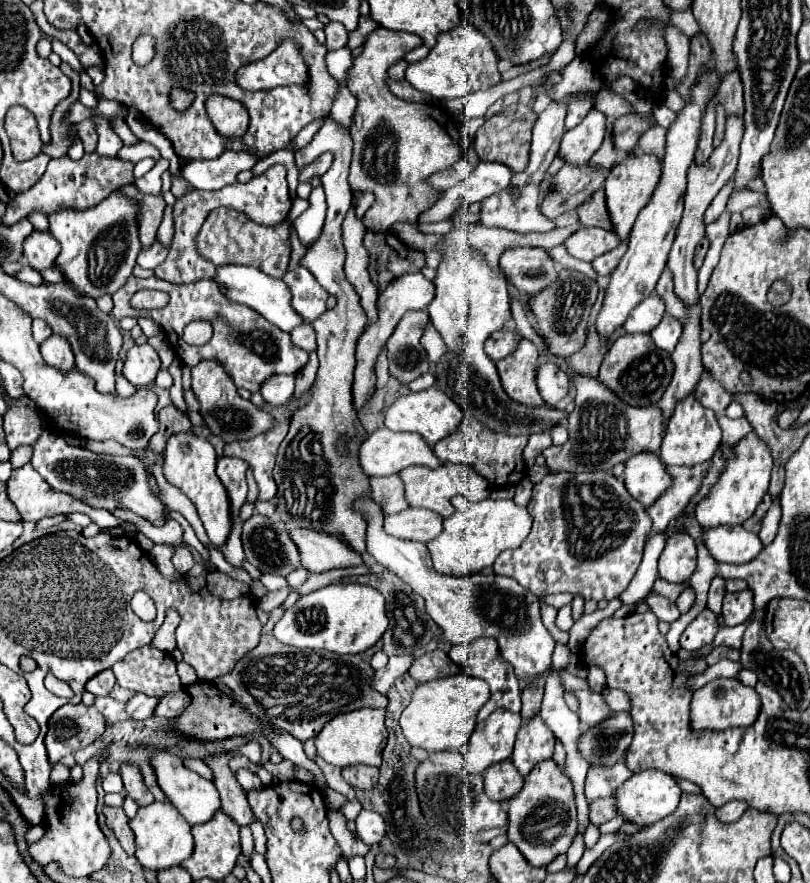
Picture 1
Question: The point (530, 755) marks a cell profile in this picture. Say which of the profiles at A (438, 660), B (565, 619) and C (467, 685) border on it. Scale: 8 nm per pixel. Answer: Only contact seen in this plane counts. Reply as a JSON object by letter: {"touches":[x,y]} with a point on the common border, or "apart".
{"A":"apart","B":"apart","C":"apart"}

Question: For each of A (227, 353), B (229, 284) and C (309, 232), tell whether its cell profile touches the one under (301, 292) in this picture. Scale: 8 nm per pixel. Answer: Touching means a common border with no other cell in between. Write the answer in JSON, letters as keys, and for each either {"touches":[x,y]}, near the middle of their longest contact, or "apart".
{"A":"apart","B":{"touches":[291,300]},"C":"apart"}

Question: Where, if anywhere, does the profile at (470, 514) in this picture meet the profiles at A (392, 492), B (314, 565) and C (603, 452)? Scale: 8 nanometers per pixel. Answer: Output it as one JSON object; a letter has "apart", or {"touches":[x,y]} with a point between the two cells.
{"A":"apart","B":"apart","C":"apart"}

